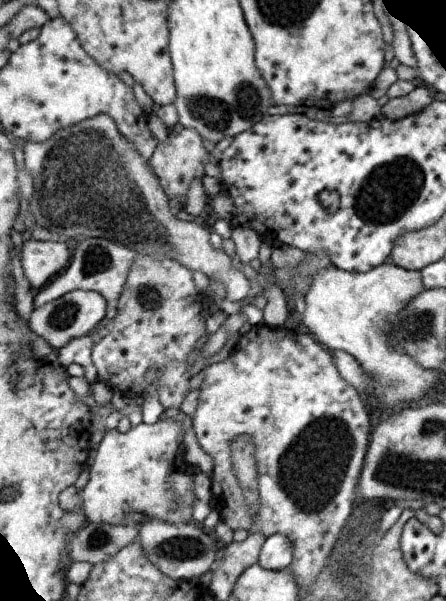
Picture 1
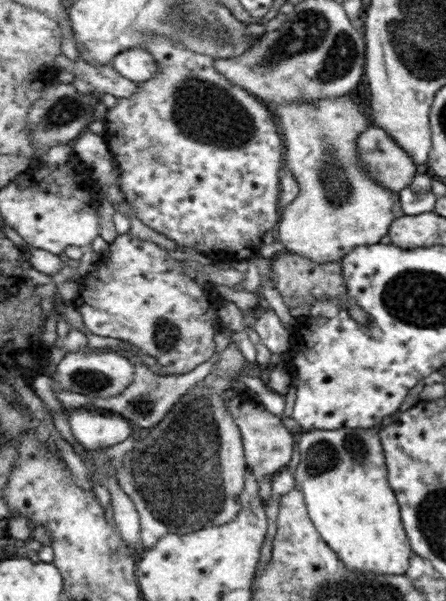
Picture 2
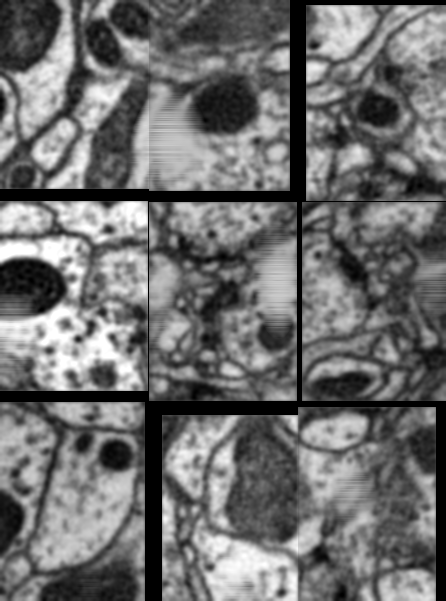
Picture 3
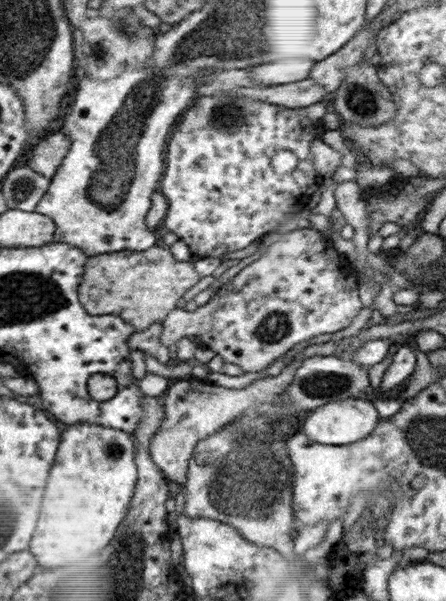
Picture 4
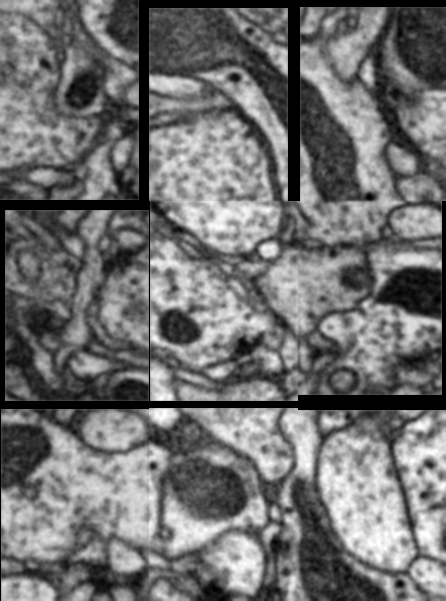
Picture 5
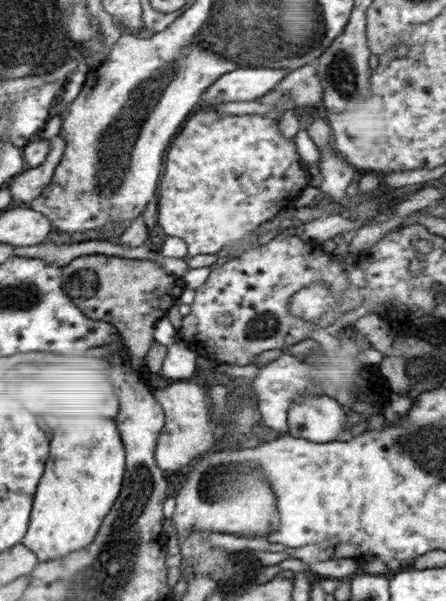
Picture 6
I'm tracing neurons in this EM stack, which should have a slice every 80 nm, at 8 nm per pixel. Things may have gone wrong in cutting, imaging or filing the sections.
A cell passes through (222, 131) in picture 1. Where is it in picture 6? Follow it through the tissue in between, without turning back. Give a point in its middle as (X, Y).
(87, 467)

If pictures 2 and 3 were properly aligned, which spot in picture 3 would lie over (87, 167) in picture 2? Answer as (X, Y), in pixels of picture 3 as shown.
(366, 171)

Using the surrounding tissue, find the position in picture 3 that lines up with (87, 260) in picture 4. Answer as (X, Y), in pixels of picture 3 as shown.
(86, 250)

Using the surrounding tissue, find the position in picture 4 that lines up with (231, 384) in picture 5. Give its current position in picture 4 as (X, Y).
(215, 384)

